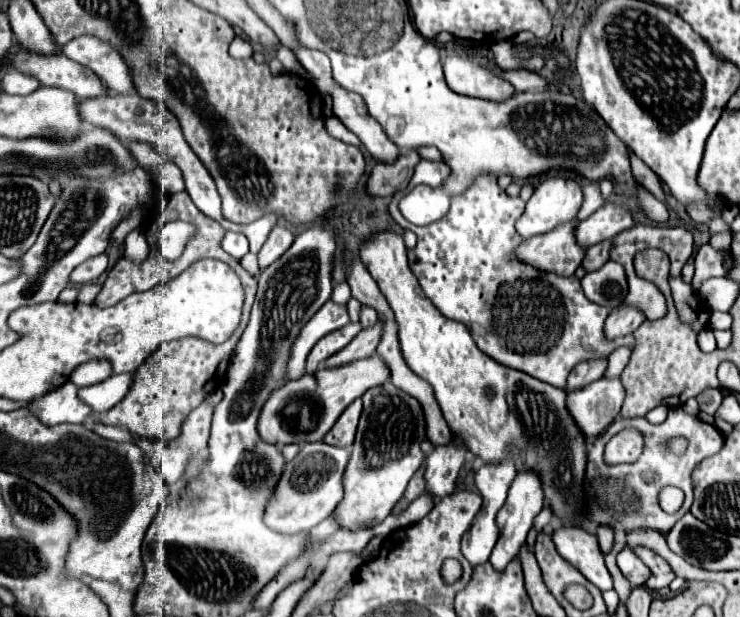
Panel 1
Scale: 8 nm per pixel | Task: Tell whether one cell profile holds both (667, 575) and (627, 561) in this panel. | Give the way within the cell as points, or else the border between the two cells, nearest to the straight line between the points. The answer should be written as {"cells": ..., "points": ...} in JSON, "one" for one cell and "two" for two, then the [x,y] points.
{"cells":"two","points":[[632,547],[633,552],[649,567],[649,570],[651,570],[652,576],[650,577],[650,579],[647,580],[647,582],[645,582],[644,586]]}

